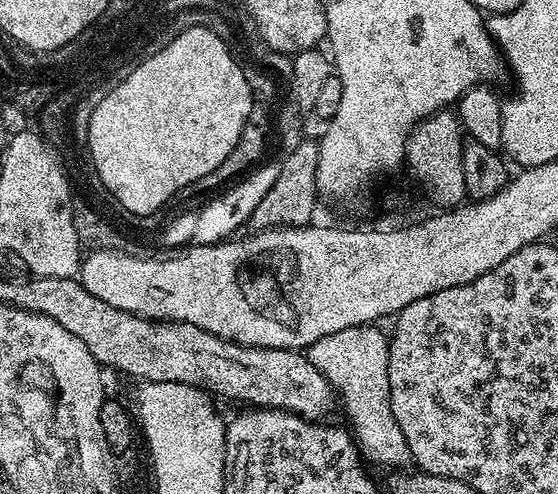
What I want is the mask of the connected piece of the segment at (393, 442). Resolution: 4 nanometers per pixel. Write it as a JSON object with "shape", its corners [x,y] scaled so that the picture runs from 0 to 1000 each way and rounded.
{"shape":[[[674,656],[656,660],[636,660],[634,664],[613,664],[613,672],[591,672],[591,680],[577,680],[577,688],[570,688],[563,698],[552,702],[548,715],[556,737],[563,737],[563,745],[570,745],[570,753],[577,753],[577,761],[584,761],[584,769],[593,777],[597,791],[606,808],[608,820],[616,820],[616,830],[624,836],[622,860],[627,864],[629,877],[638,889],[638,901],[645,905],[651,925],[661,937],[676,935],[681,943],[717,943],[710,947],[724,947],[738,935],[738,917],[728,899],[728,883],[720,883],[720,866],[713,866],[713,850],[706,850],[706,834],[699,834],[699,761],[695,759],[695,696],[697,678],[681,670],[683,662]]]}

